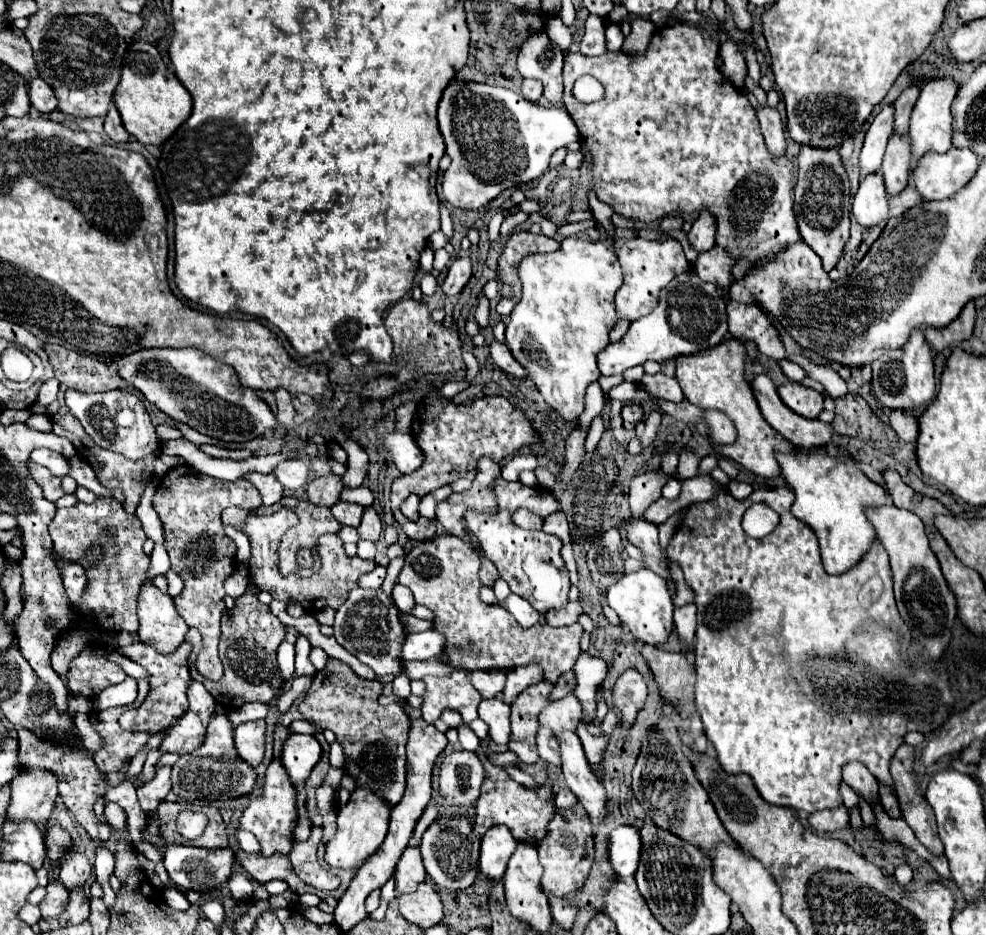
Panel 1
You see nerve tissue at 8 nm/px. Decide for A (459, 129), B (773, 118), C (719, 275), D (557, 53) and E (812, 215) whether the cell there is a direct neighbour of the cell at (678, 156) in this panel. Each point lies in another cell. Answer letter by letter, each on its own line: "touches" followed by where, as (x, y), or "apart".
A: touches (572, 119)
B: touches (764, 139)
C: touches (727, 250)
D: touches (562, 78)
E: touches (792, 202)

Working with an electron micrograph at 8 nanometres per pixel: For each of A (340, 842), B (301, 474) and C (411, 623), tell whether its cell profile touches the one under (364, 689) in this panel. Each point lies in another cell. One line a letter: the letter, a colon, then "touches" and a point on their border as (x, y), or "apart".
A: touches (377, 794)
B: apart
C: apart

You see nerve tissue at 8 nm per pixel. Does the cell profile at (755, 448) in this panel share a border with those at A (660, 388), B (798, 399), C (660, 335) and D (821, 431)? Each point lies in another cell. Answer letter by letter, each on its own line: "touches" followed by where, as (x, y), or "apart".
A: touches (679, 387)
B: apart
C: touches (700, 350)
D: touches (768, 422)

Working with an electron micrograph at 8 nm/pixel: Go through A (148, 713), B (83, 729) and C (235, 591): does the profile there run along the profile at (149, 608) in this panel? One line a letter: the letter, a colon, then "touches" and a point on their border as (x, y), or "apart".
A: touches (157, 651)
B: apart
C: apart

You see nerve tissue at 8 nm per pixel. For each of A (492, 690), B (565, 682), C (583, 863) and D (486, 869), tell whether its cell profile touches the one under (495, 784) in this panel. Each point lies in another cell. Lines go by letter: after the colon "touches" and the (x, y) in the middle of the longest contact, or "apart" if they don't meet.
A: apart
B: apart
C: touches (548, 829)
D: touches (508, 827)

